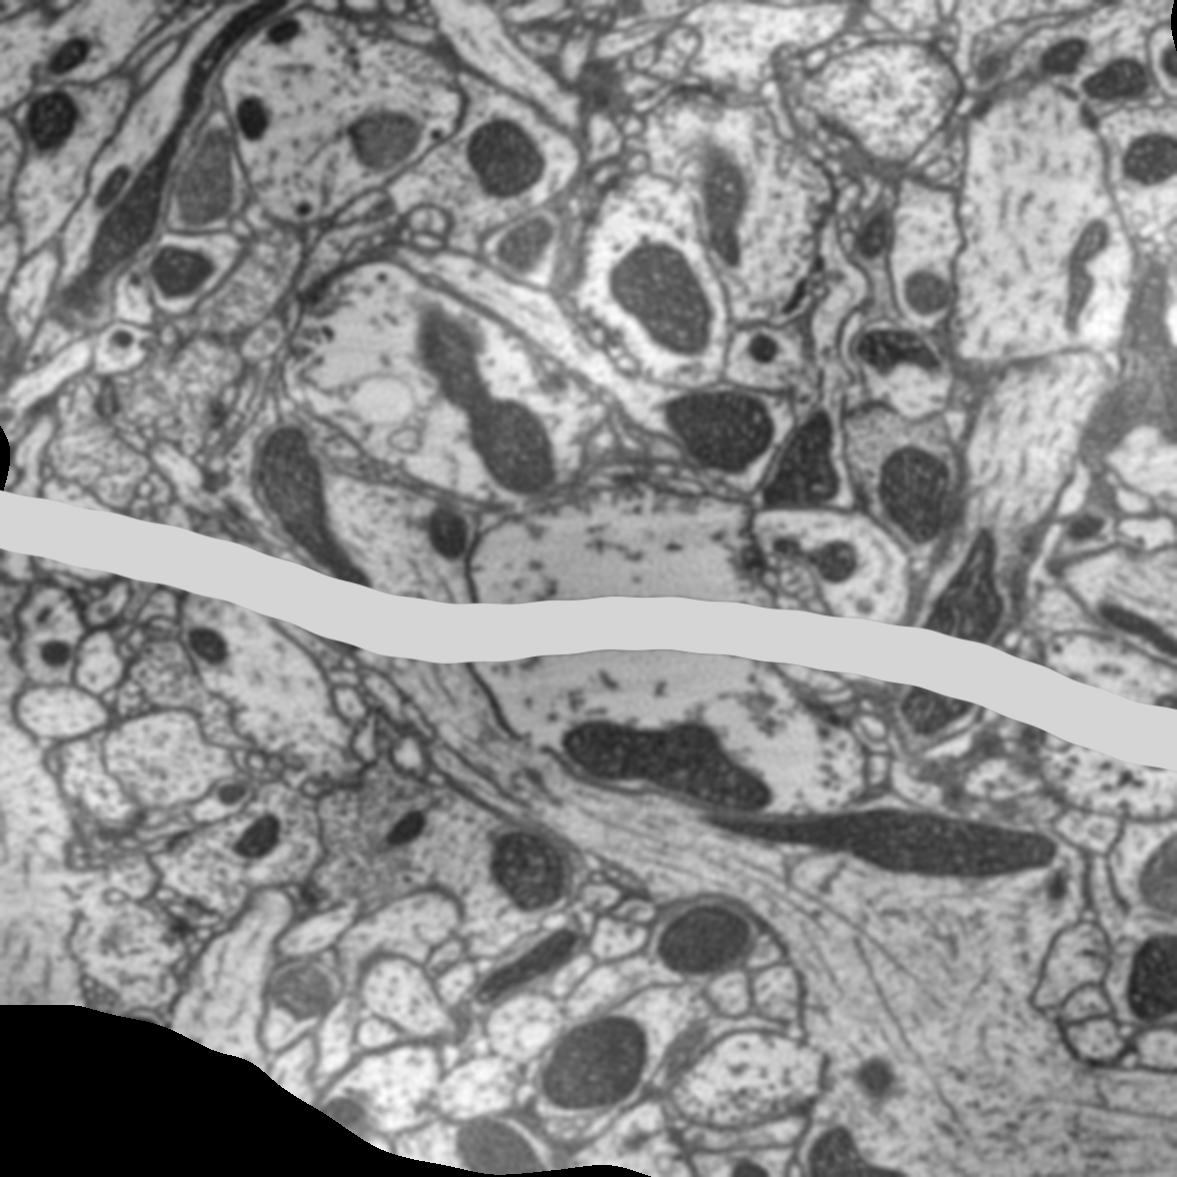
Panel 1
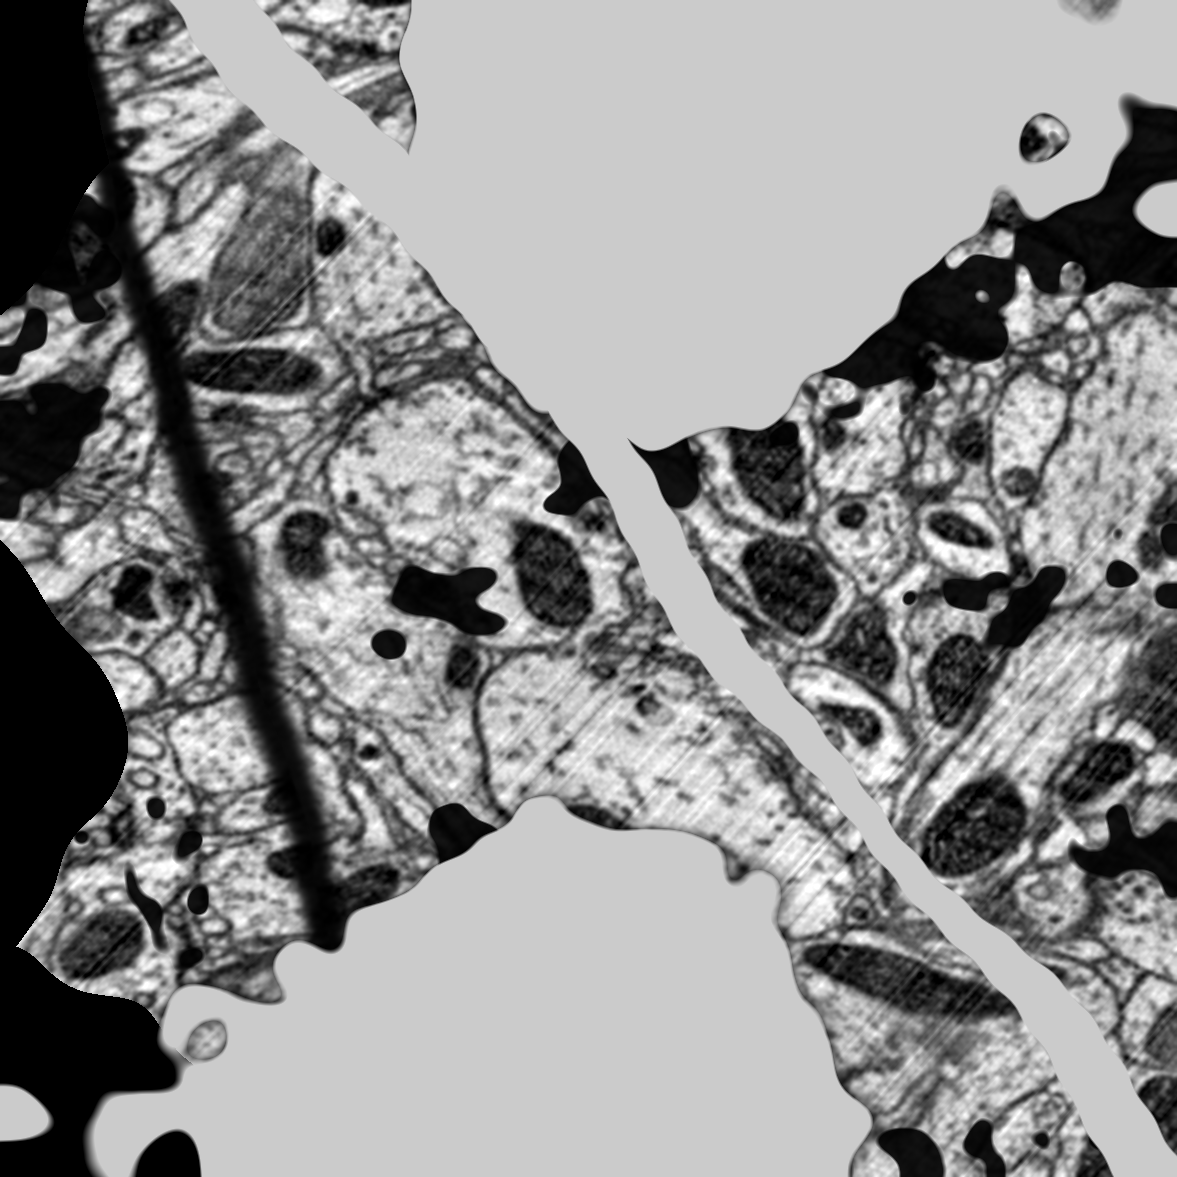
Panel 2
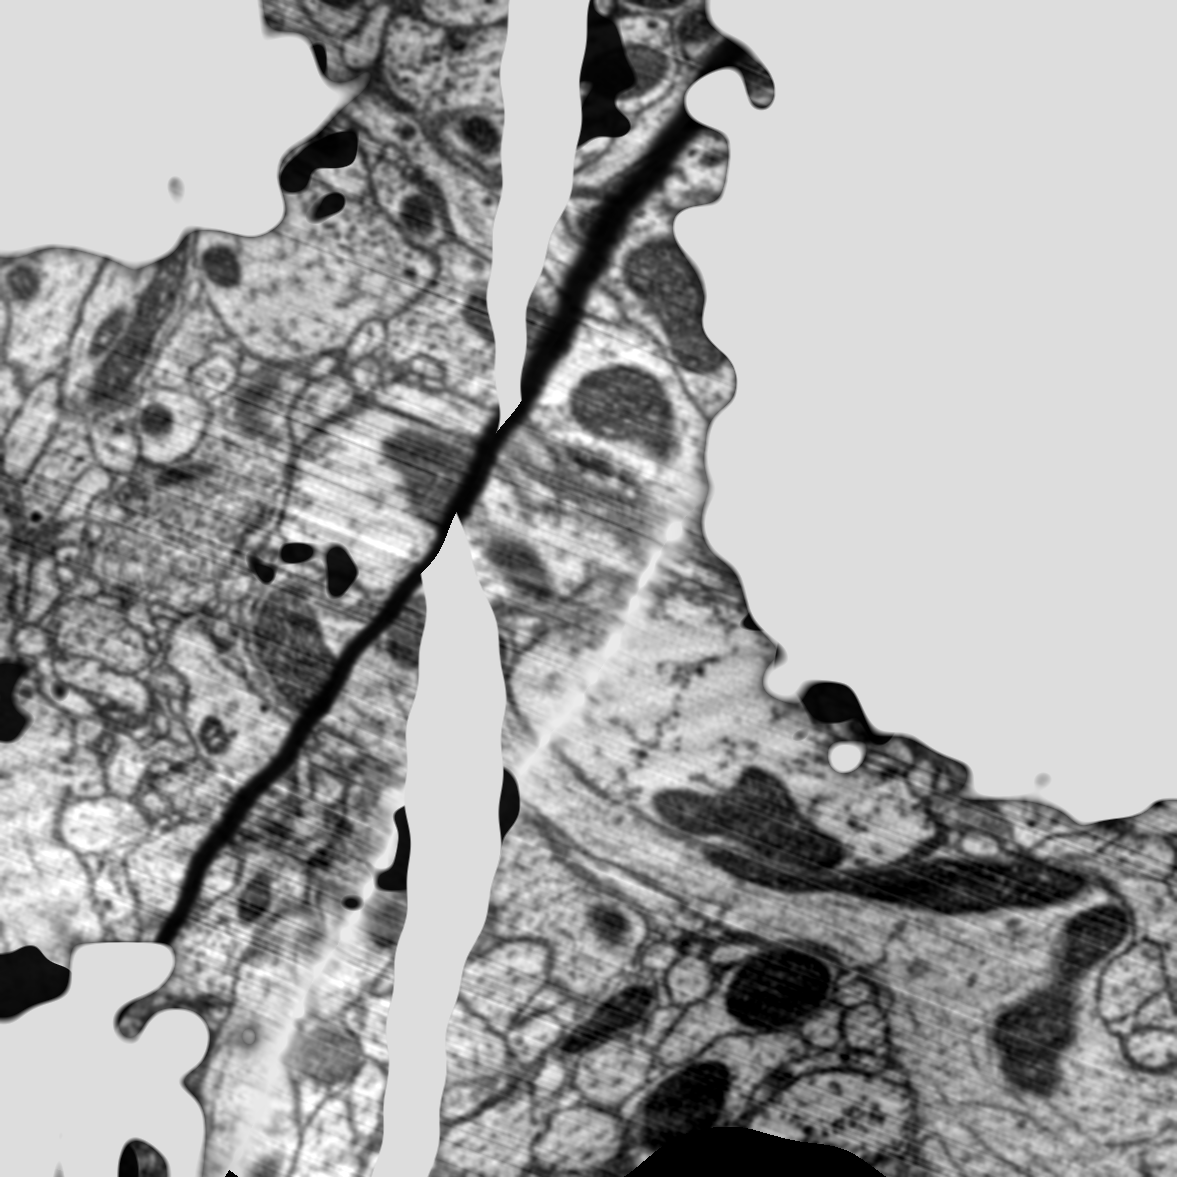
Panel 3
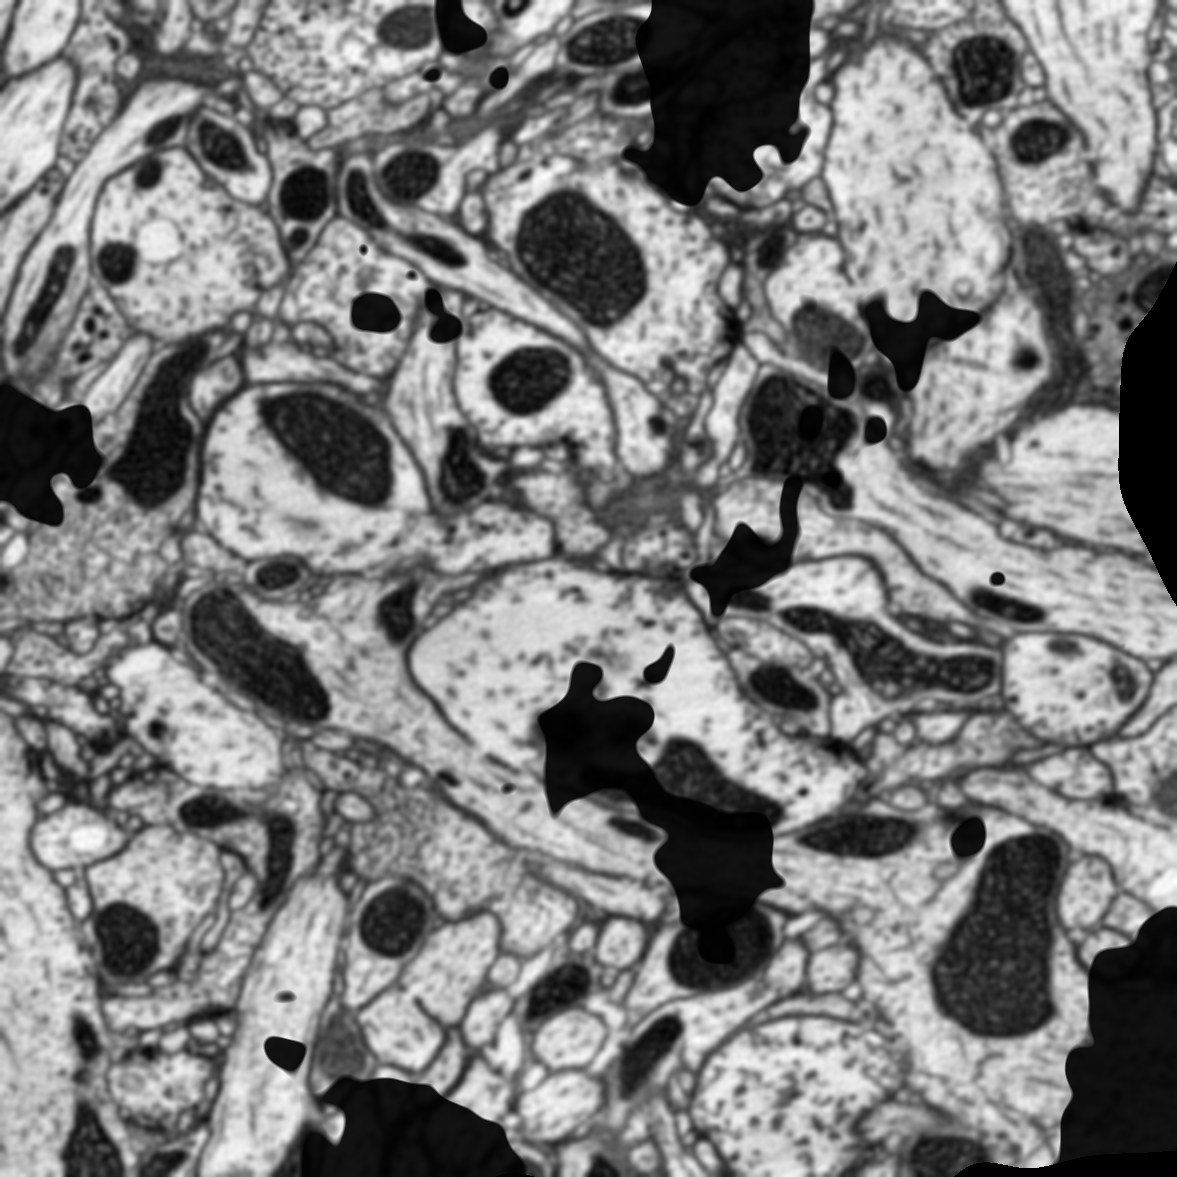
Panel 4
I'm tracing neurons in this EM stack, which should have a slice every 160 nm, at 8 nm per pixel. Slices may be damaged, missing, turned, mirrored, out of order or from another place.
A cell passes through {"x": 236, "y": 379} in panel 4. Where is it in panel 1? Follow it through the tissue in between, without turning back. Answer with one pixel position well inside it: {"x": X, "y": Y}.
{"x": 328, "y": 251}

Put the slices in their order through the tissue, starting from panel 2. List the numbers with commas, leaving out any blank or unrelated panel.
2, 1, 3, 4

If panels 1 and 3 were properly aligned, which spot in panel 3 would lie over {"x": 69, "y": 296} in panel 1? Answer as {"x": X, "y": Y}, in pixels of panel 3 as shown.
{"x": 54, "y": 462}

